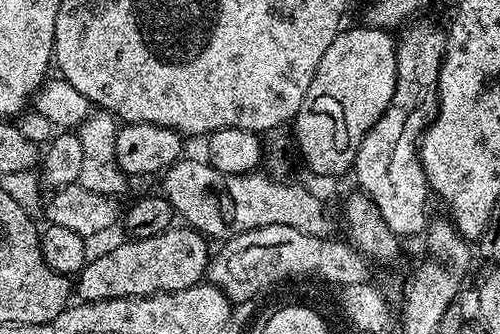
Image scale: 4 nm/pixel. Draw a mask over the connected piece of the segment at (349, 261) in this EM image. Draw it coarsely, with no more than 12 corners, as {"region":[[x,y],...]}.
{"region":[[265,226],[230,236],[206,277],[235,304],[289,278],[370,279],[348,241]]}

